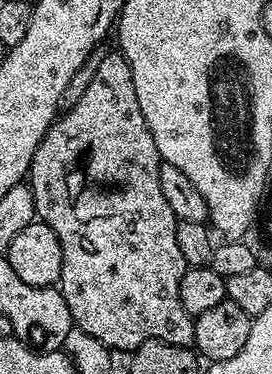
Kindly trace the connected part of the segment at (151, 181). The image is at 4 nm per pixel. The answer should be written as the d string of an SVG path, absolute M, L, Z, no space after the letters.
M110 51L100 60L100 65L92 78L92 83L84 90L78 102L71 104L65 112L55 120L44 135L44 139L36 147L36 155L32 155L28 184L34 196L34 211L37 220L43 221L52 231L56 231L56 239L60 239L62 252L62 279L60 288L68 303L70 318L93 339L98 339L111 351L139 349L146 341L163 341L173 345L187 347L194 344L194 318L184 311L184 303L180 303L180 279L186 274L187 263L176 240L176 227L179 219L168 207L164 194L160 191L160 171L163 164L158 154L156 139L152 139L152 131L148 131L148 123L144 119L144 111L140 111L140 99L136 99L136 83L132 83L132 67L121 51Z

